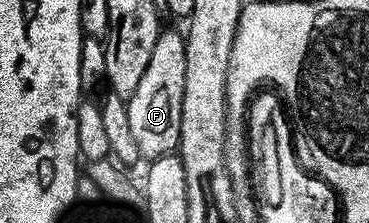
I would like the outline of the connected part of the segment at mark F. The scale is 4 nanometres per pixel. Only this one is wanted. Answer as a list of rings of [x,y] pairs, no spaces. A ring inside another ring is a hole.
[[[181,30],[159,34],[156,49],[152,49],[152,61],[140,77],[140,86],[128,100],[128,122],[138,146],[139,156],[149,161],[171,154],[178,146],[180,137],[180,109],[184,97],[184,49],[186,41]]]

